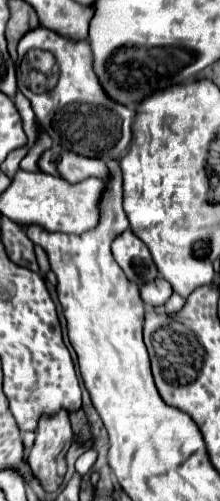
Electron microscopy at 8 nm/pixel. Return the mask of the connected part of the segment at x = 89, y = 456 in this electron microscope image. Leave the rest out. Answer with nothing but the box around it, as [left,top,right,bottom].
[75,450,97,474]

